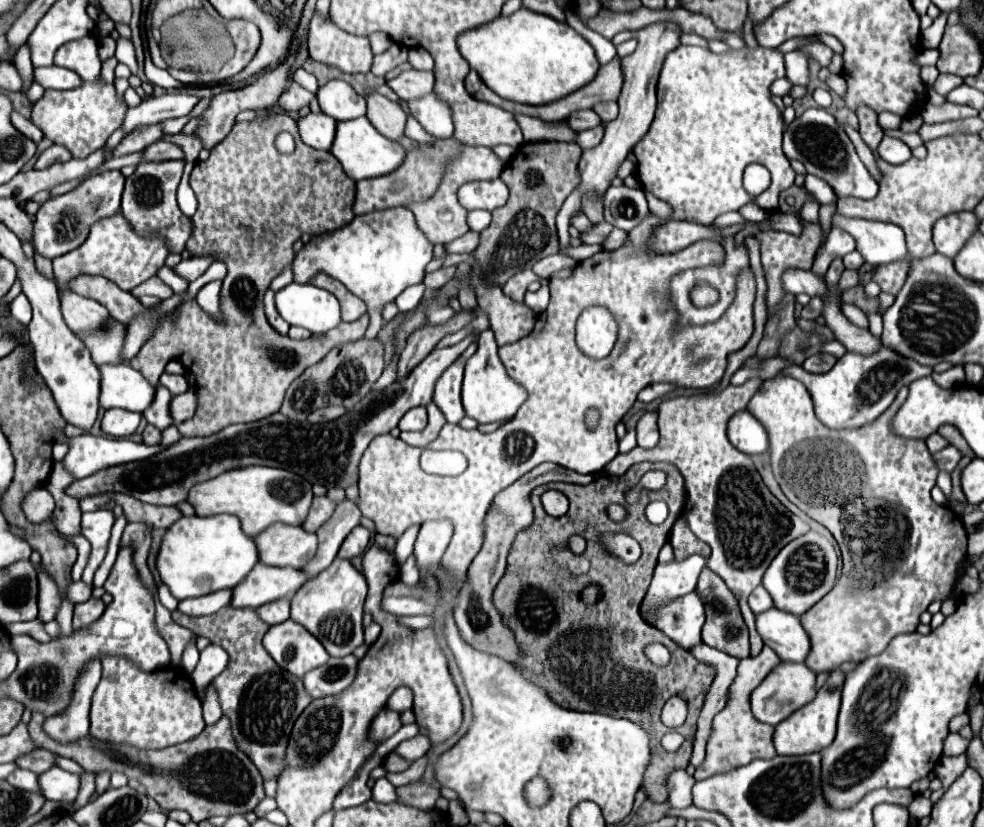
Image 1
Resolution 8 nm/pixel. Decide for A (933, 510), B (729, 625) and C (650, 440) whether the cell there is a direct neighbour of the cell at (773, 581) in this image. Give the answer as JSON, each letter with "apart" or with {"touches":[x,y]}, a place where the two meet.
{"A":{"touches":[820,599]},"B":"apart","C":"apart"}

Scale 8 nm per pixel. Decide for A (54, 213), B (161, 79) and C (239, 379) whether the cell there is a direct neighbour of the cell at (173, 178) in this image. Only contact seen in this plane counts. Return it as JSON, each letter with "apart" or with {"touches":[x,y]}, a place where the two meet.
{"A":{"touches":[121,195]},"B":"apart","C":{"touches":[191,234]}}

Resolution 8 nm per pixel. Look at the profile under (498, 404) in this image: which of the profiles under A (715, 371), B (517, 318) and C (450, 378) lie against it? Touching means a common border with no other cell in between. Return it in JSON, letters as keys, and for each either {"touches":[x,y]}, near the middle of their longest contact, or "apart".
{"A":{"touches":[515,381]},"B":{"touches":[494,337]},"C":{"touches":[462,379]}}

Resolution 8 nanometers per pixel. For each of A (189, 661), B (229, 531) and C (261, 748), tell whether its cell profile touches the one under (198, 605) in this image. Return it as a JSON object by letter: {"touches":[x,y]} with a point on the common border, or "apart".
{"A":"apart","B":{"touches":[205,594]},"C":{"touches":[201,615]}}

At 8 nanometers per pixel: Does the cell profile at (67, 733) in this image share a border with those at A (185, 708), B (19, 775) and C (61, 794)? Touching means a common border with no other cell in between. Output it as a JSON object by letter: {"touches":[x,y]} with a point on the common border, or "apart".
{"A":{"touches":[92,696]},"B":"apart","C":"apart"}

